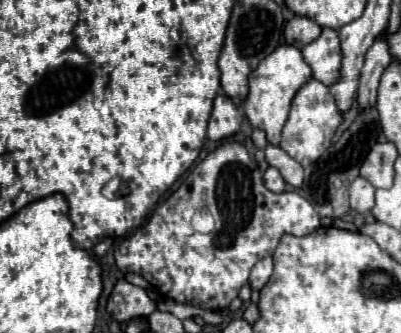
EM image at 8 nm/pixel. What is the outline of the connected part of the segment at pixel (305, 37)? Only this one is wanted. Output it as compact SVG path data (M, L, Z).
M295 16L285 26L287 44L305 46L305 44L311 44L313 40L317 40L319 34L321 34L321 26L315 20L305 18L305 16Z

